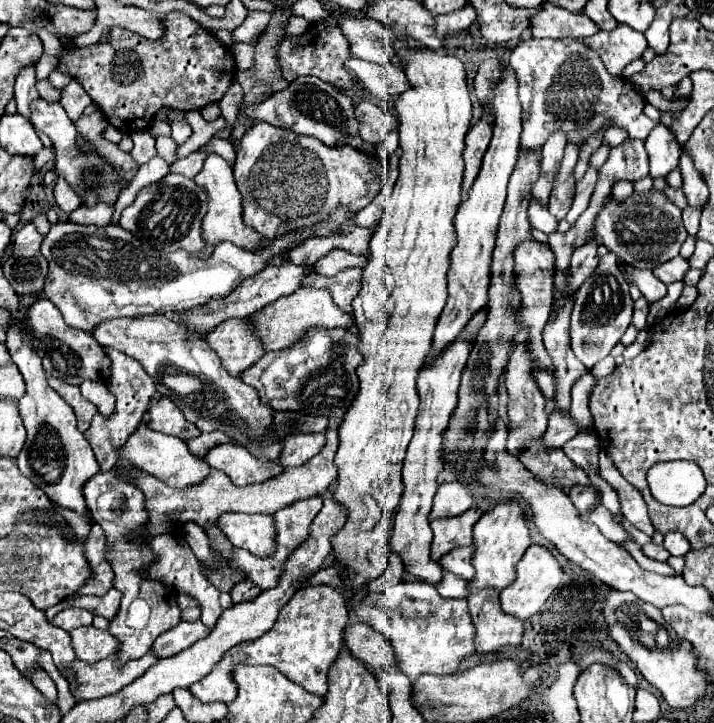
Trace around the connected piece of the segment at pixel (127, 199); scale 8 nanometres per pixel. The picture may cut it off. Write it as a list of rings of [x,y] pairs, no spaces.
[[[159,154],[153,156],[149,162],[145,162],[143,166],[139,166],[137,176],[133,176],[133,180],[123,188],[123,192],[119,194],[119,200],[115,202],[115,216],[111,218],[113,224],[119,224],[119,216],[123,212],[125,206],[129,206],[133,202],[133,198],[137,196],[137,192],[149,184],[159,182],[161,178],[165,178],[169,174],[171,162],[167,162],[165,158],[161,158]]]

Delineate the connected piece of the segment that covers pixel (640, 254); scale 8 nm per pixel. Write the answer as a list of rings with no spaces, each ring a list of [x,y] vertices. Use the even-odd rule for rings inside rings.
[[[649,190],[641,194],[633,192],[625,202],[609,200],[609,204],[595,220],[595,232],[609,252],[621,256],[629,264],[635,264],[635,268],[639,268],[639,264],[655,266],[675,258],[683,240],[687,238],[681,210],[673,202],[669,202],[659,190]]]

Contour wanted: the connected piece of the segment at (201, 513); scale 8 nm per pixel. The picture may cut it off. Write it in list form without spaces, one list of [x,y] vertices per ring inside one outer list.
[[[329,426],[325,430],[325,446],[321,448],[321,452],[317,456],[313,456],[307,464],[297,466],[297,468],[285,468],[281,476],[267,480],[263,484],[251,484],[251,486],[235,486],[223,472],[219,470],[211,470],[209,476],[205,480],[201,480],[199,484],[195,484],[193,488],[171,488],[167,484],[163,484],[159,478],[135,468],[129,462],[117,462],[115,470],[119,472],[119,478],[123,480],[131,480],[131,484],[135,484],[143,496],[145,496],[145,512],[149,516],[147,524],[141,528],[141,532],[137,536],[133,536],[133,540],[151,540],[155,536],[161,534],[171,534],[177,538],[177,534],[181,534],[183,526],[187,522],[195,522],[199,526],[207,524],[207,522],[217,522],[221,512],[247,512],[247,514],[273,514],[279,508],[285,508],[297,500],[307,500],[311,496],[321,496],[325,490],[331,490],[337,482],[337,466],[333,464],[333,456],[337,452],[339,446],[339,436],[337,436],[337,426]]]

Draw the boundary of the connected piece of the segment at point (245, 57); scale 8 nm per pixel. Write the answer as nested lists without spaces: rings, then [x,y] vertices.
[[[251,42],[251,44],[233,44],[231,46],[231,52],[235,56],[235,62],[237,62],[237,68],[239,70],[251,70],[253,68],[253,54],[255,54],[255,44],[257,42]]]

